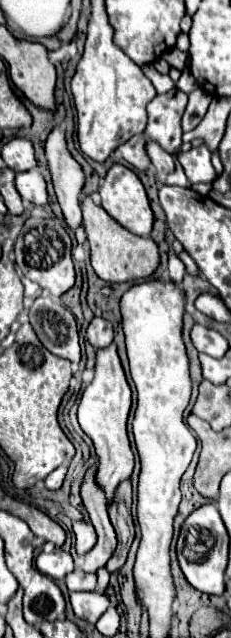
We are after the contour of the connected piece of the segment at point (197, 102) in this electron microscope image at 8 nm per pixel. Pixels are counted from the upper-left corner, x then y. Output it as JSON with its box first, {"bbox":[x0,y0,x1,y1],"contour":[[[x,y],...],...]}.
{"bbox":[183,89,213,131],"contour":[[[195,89],[193,93],[189,93],[189,105],[183,115],[183,131],[191,131],[201,123],[211,99],[213,99],[213,95],[205,93],[203,89]]]}

